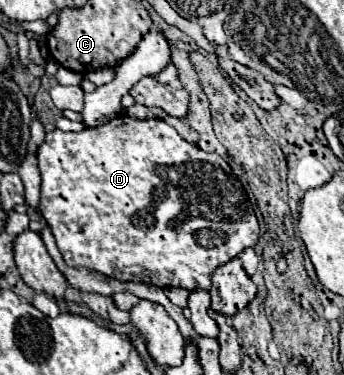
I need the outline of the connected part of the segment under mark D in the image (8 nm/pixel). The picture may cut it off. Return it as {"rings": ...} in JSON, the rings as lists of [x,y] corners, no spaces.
{"rings":[[[118,115],[114,121],[84,129],[80,133],[66,133],[60,129],[54,129],[46,133],[46,141],[40,145],[38,153],[38,169],[42,175],[42,187],[44,193],[40,193],[40,213],[48,221],[52,235],[56,239],[56,245],[64,257],[64,261],[70,267],[76,269],[90,269],[96,273],[102,273],[106,277],[118,279],[118,281],[140,281],[156,287],[182,287],[188,291],[208,291],[212,287],[210,275],[216,267],[236,259],[244,249],[254,247],[258,241],[258,219],[254,215],[254,207],[248,199],[248,195],[242,189],[242,183],[232,173],[230,165],[216,153],[206,153],[198,145],[184,141],[174,127],[166,125],[162,119],[132,119],[128,115]]]}

